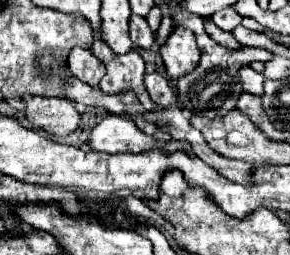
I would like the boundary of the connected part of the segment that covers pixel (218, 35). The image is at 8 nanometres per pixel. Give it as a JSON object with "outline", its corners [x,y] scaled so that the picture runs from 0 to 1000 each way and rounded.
{"outline":[[[707,71],[707,118],[714,118],[714,133],[721,133],[748,173],[762,173],[769,188],[790,188],[790,196],[817,196],[817,188],[831,188],[831,173],[803,149],[797,125],[769,125],[769,118],[755,118],[721,71]]]}

